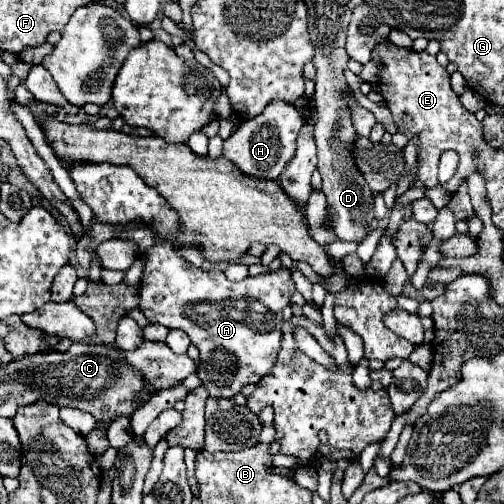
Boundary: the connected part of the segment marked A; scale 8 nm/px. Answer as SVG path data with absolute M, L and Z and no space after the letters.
M68 164L66 166L72 182L76 184L78 194L82 200L92 208L94 218L98 222L110 224L110 226L124 226L124 224L148 224L156 240L154 244L144 252L146 264L144 264L144 276L140 286L140 310L152 324L162 324L166 328L180 328L184 330L192 344L200 350L198 360L198 378L204 382L212 398L232 398L240 392L244 384L258 384L270 368L274 368L274 360L278 358L278 348L282 342L282 308L290 304L292 294L296 292L296 284L292 280L292 270L286 266L280 266L274 272L264 272L258 278L244 278L240 282L230 282L222 270L202 270L188 260L180 256L182 246L176 244L178 232L180 232L180 220L178 212L174 212L162 194L158 194L156 188L146 186L146 182L130 168L130 166L116 166L116 164Z

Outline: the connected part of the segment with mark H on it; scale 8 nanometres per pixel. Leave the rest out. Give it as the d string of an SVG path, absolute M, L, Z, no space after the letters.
M282 100L270 102L262 114L248 118L240 124L240 128L224 140L224 156L232 160L242 172L256 178L272 178L276 180L290 158L294 156L294 140L302 128L302 116L294 104L286 104Z

